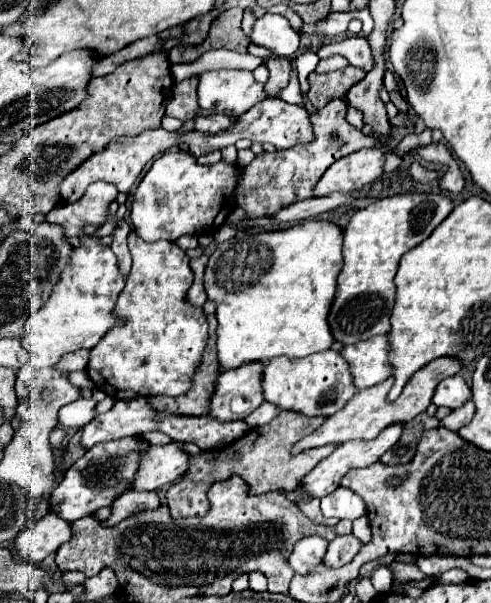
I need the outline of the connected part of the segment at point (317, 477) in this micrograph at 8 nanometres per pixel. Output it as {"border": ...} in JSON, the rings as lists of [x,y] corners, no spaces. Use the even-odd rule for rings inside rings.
{"border":[[[393,423],[391,427],[385,427],[385,431],[381,431],[381,435],[377,435],[375,439],[357,439],[357,441],[347,441],[343,445],[339,445],[327,459],[323,459],[313,471],[309,471],[309,475],[305,475],[303,479],[303,485],[305,485],[305,493],[311,495],[311,497],[325,497],[329,495],[333,489],[339,487],[339,481],[343,479],[343,475],[349,471],[349,469],[355,469],[355,467],[369,467],[373,463],[377,463],[381,459],[381,455],[385,451],[389,451],[401,437],[405,425],[403,423]]]}

